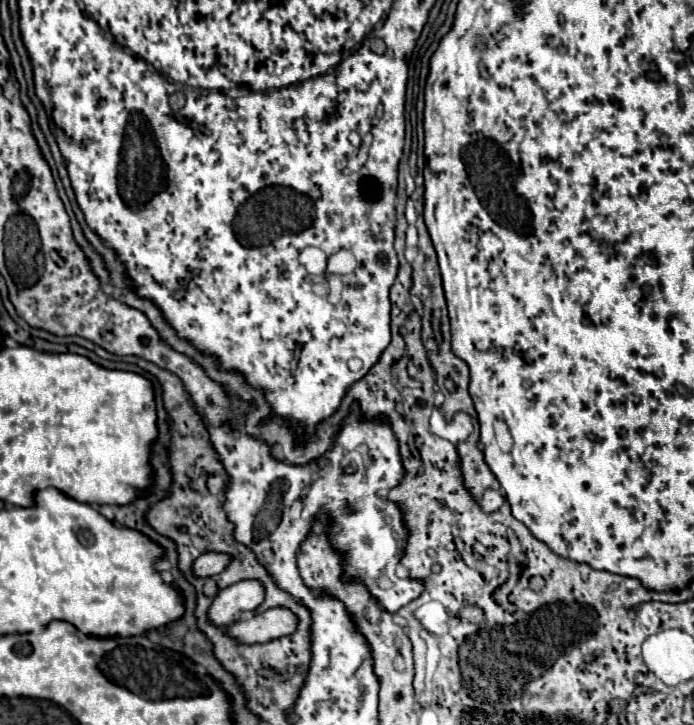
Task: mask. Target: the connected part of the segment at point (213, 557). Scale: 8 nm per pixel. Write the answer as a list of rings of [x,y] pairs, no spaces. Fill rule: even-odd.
[[[204,552],[194,564],[194,574],[196,576],[220,574],[230,564],[230,560],[232,560],[232,556],[224,554],[224,552]]]

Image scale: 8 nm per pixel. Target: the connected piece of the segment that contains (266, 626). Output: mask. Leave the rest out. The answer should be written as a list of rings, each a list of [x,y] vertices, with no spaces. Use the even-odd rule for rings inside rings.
[[[276,606],[254,614],[250,620],[240,620],[232,624],[228,632],[232,632],[232,636],[236,636],[236,640],[242,644],[254,644],[288,636],[296,628],[298,616],[288,608]]]

